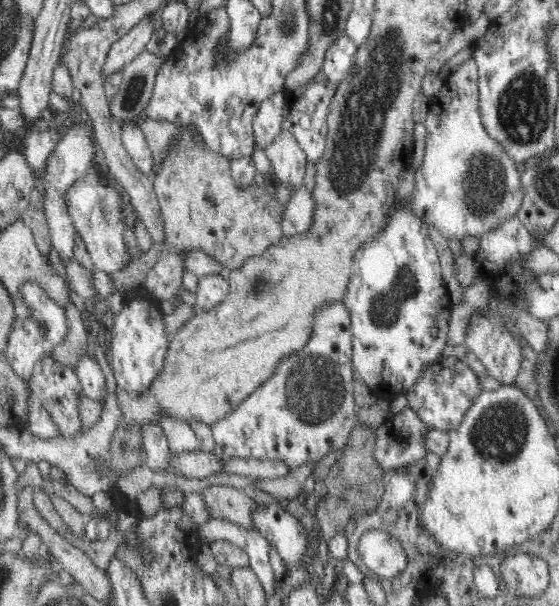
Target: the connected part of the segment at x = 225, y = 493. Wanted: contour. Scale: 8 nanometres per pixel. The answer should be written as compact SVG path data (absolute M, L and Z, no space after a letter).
M210 486L201 492L206 510L212 519L229 520L246 530L255 530L252 510L256 502L238 488L228 486Z

